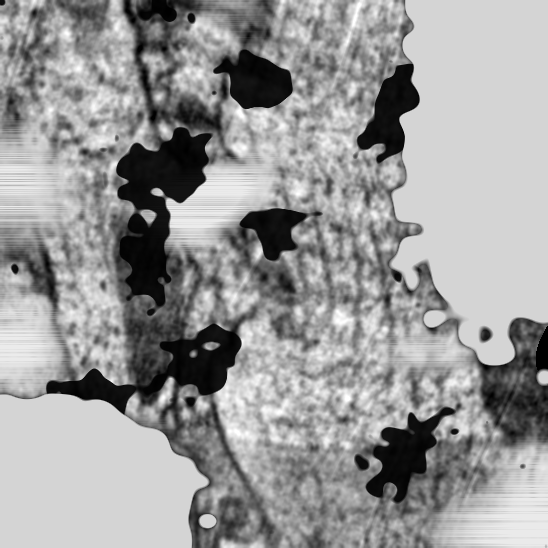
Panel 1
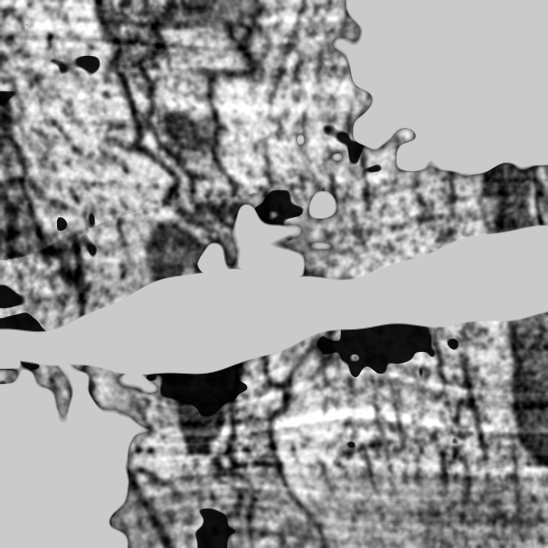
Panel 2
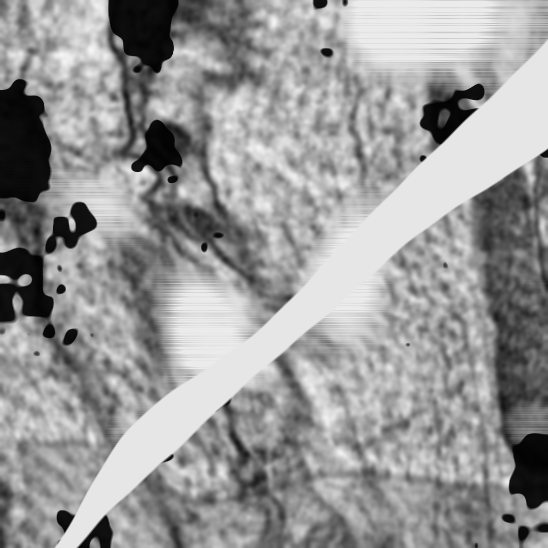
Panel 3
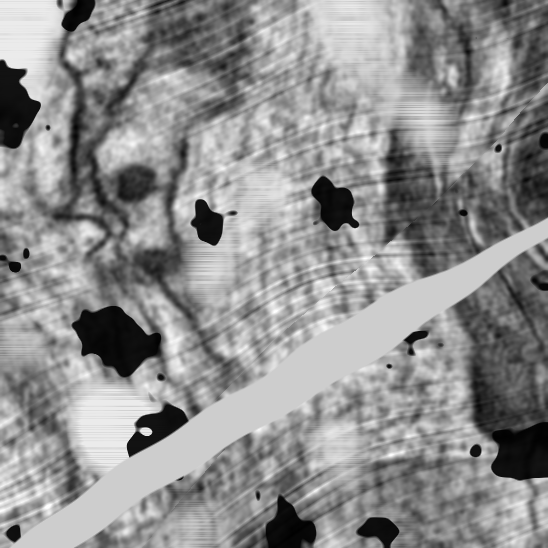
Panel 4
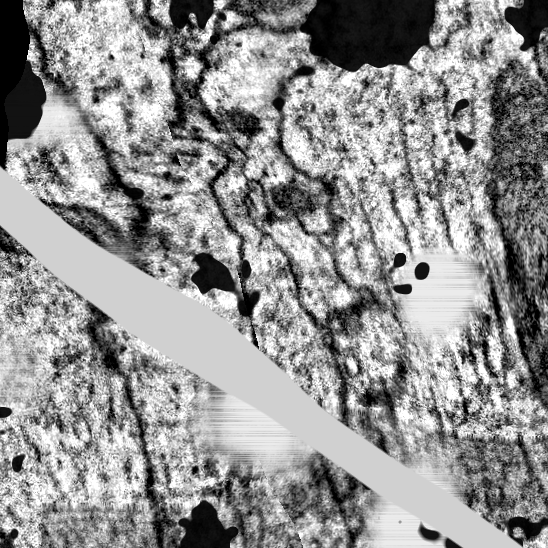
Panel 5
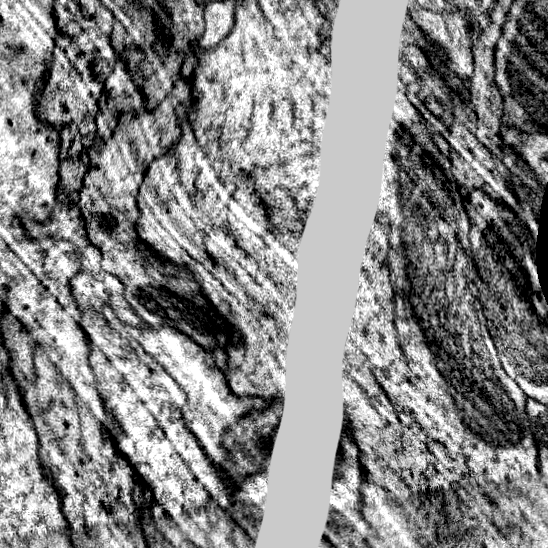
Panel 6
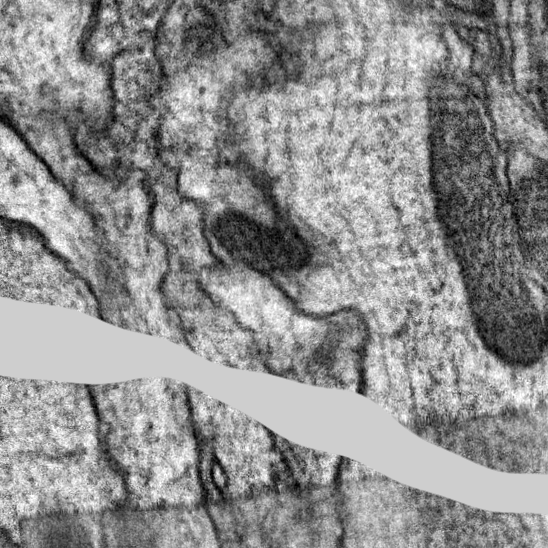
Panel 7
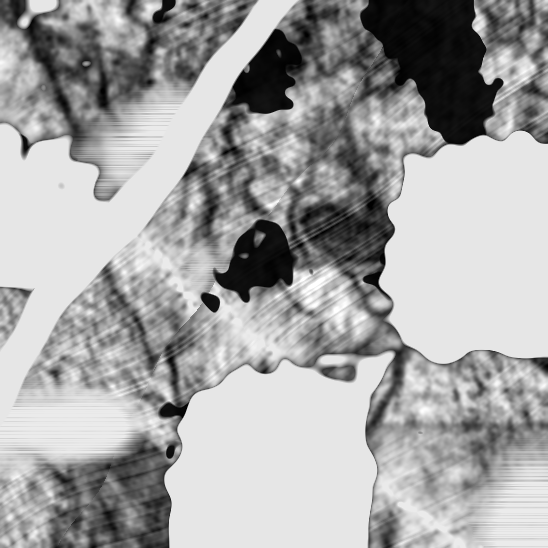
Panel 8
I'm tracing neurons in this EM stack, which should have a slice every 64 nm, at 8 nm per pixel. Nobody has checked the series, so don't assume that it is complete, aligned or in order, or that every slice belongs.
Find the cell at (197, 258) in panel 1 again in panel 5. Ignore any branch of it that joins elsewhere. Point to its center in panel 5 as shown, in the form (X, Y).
(322, 289)

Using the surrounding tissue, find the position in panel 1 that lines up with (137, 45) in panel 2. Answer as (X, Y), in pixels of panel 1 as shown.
(161, 33)

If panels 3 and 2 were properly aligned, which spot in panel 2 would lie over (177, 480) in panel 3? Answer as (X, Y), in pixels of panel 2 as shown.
(164, 471)

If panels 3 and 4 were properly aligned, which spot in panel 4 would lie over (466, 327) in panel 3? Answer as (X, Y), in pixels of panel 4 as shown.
(438, 339)

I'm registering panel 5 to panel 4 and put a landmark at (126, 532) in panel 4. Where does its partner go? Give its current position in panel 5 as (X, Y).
(175, 500)

